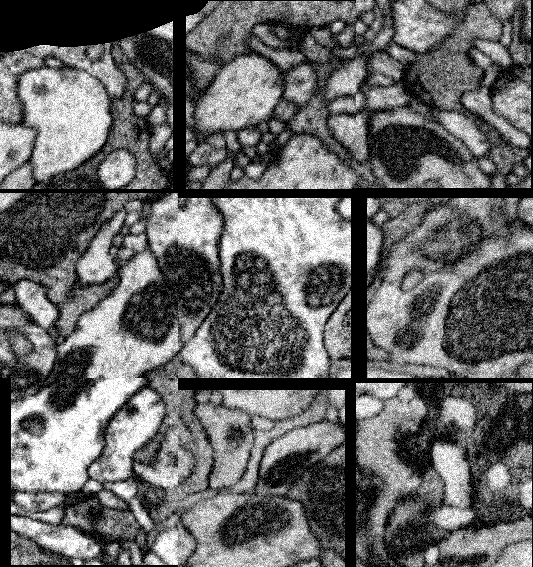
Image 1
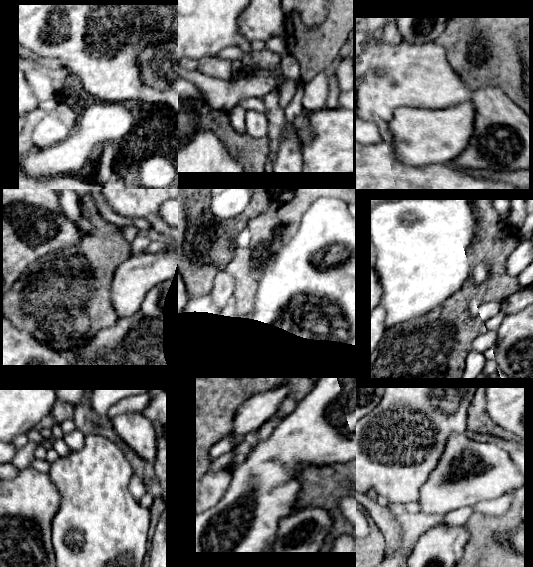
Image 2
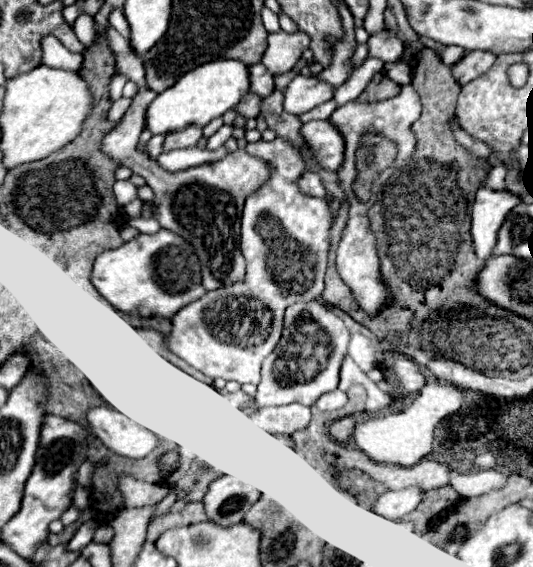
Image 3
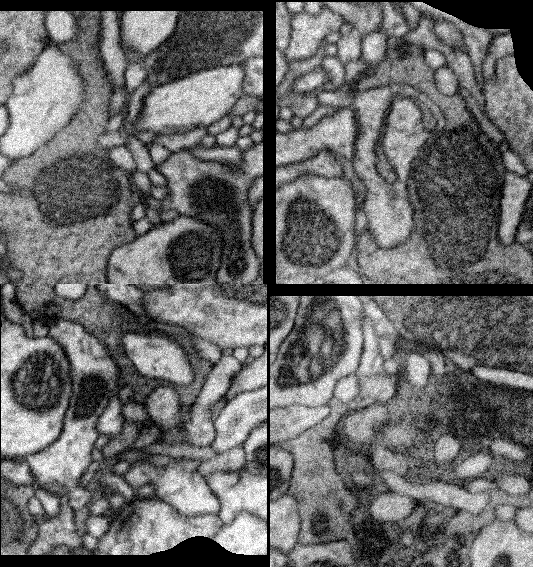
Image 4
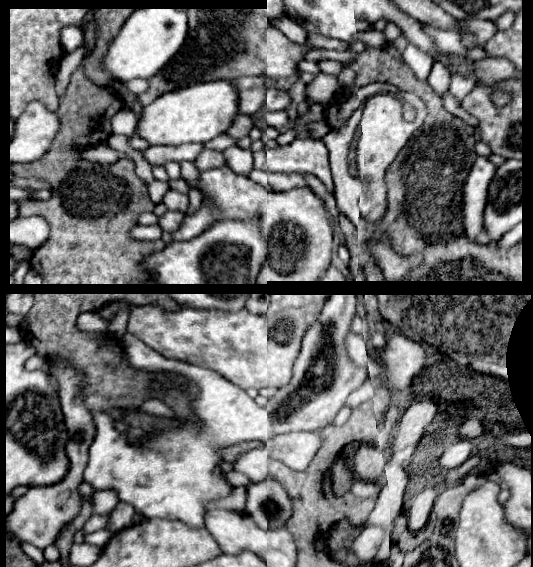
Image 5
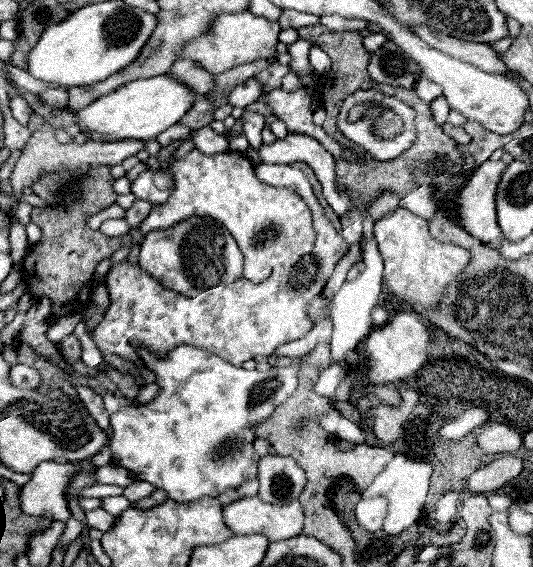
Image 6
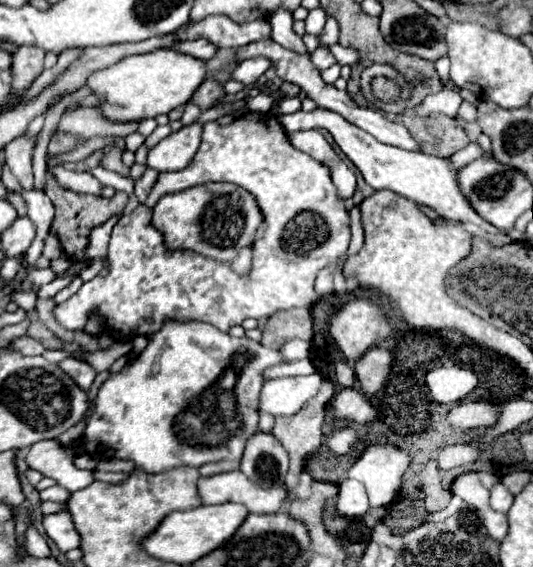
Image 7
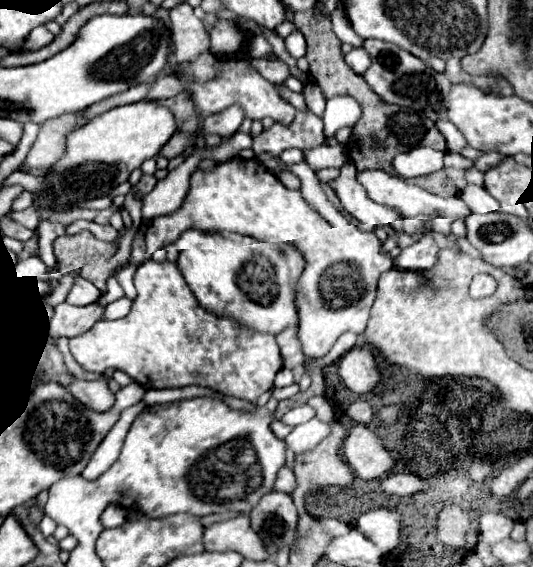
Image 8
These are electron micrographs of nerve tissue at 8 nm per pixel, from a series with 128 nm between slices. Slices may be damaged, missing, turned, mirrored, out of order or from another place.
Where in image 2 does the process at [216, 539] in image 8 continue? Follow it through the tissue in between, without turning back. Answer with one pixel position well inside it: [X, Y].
[408, 76]

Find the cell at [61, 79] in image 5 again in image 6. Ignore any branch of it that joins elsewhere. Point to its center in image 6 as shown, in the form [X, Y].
[20, 108]

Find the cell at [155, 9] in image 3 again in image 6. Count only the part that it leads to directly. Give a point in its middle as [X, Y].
[99, 39]

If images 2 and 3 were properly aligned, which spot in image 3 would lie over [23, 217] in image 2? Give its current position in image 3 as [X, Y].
[388, 137]

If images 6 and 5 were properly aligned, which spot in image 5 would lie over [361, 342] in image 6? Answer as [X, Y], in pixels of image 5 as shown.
[354, 388]

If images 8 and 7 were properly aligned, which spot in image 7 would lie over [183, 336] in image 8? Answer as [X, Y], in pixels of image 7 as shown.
[147, 286]

